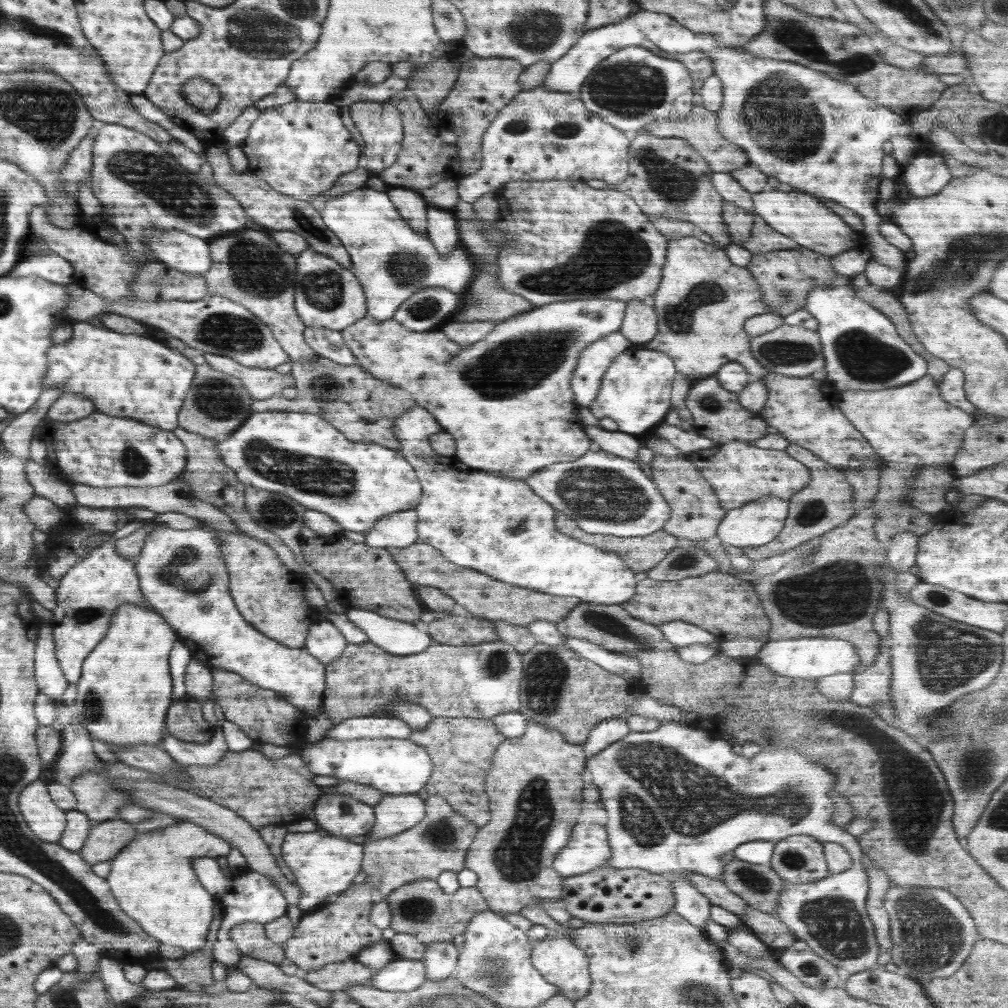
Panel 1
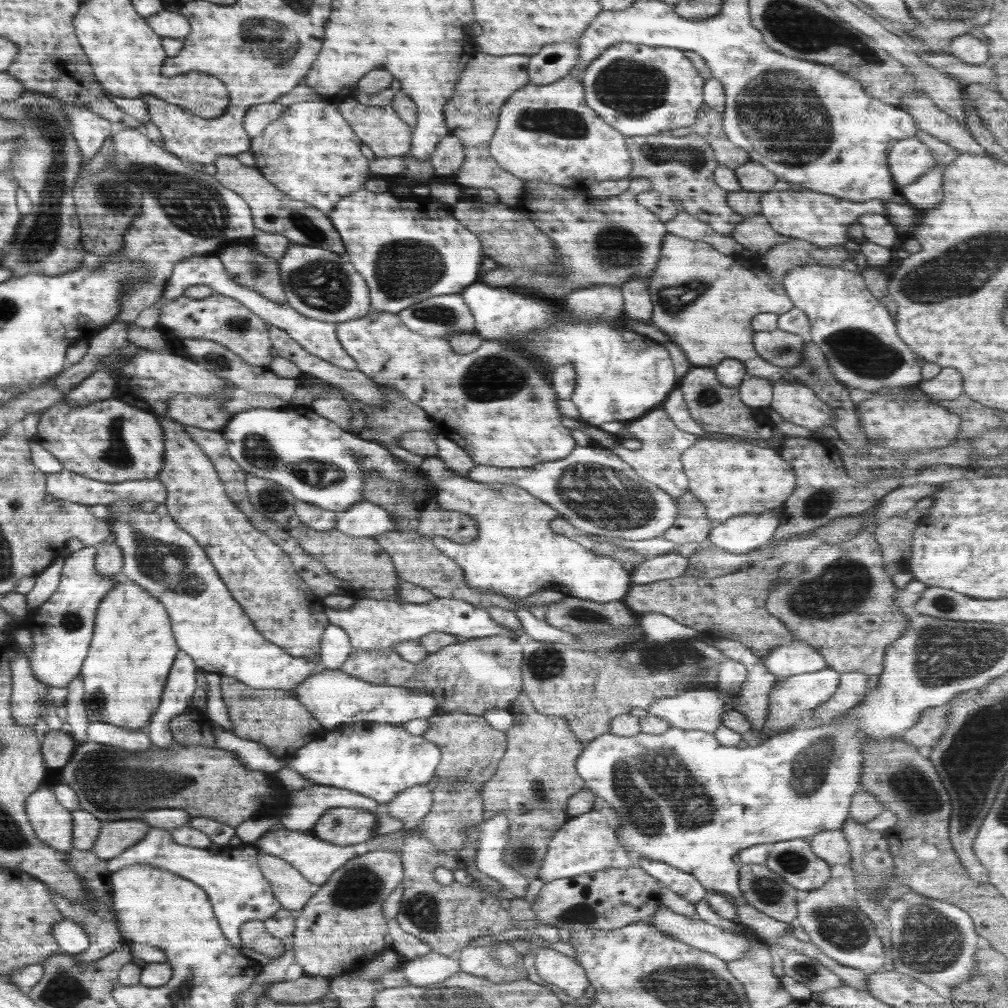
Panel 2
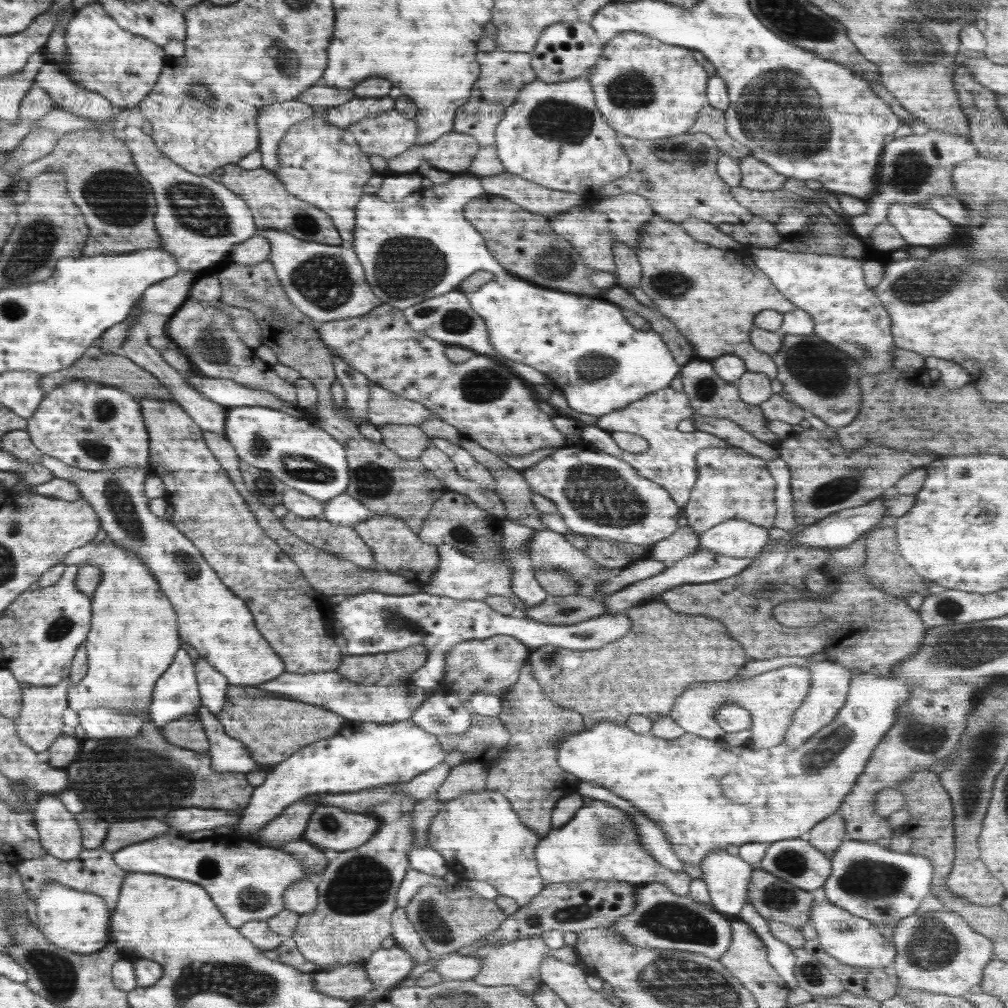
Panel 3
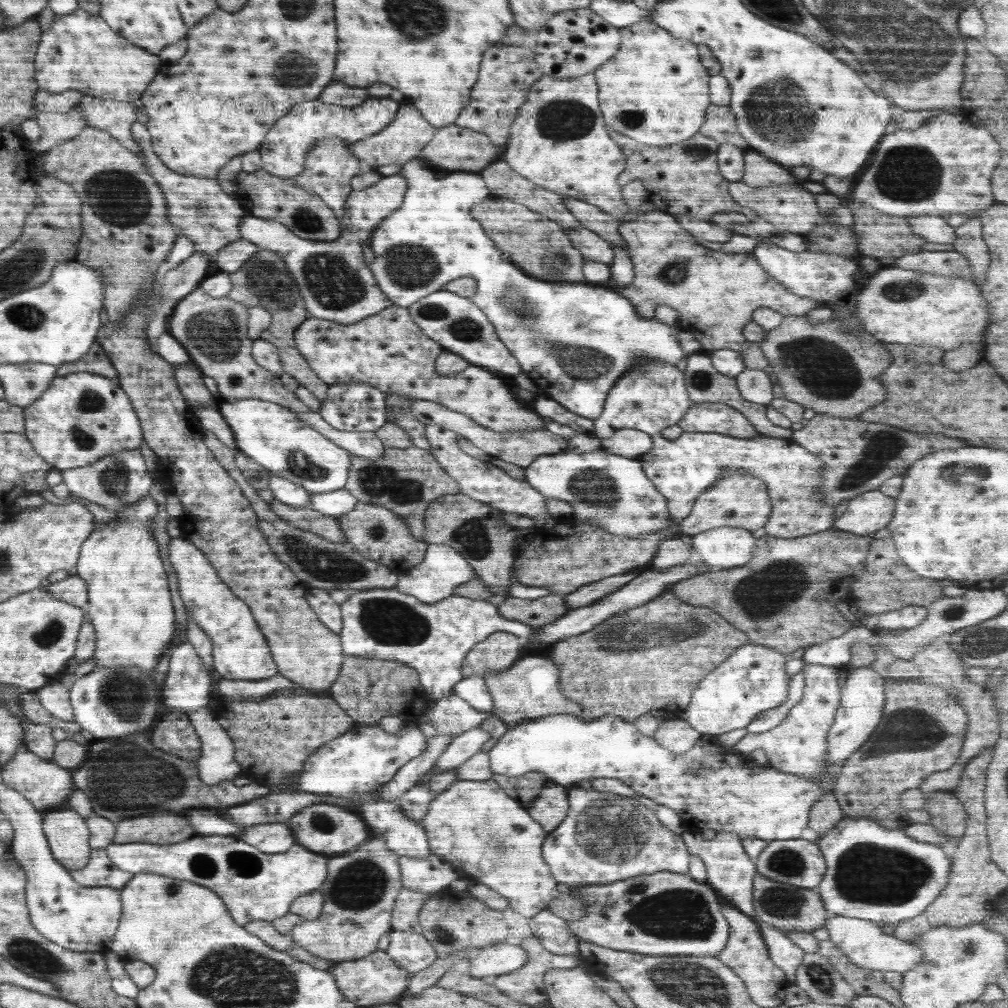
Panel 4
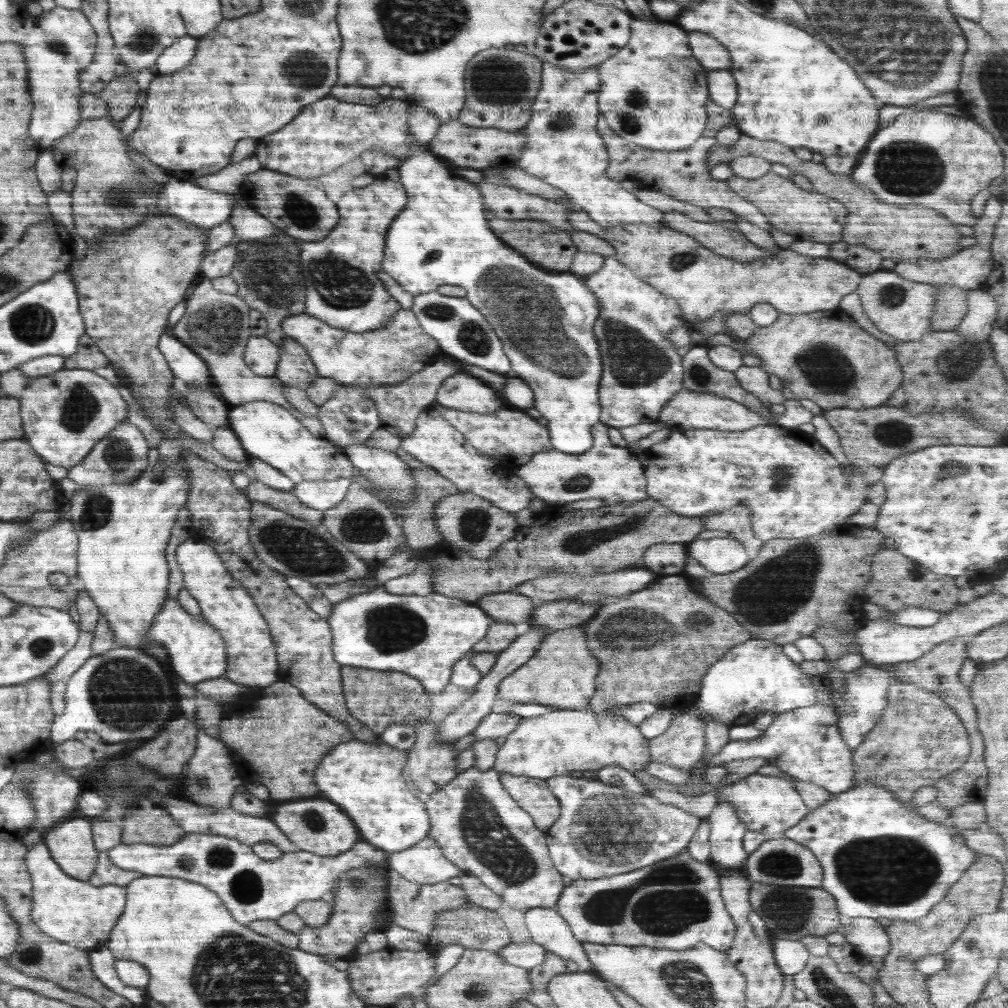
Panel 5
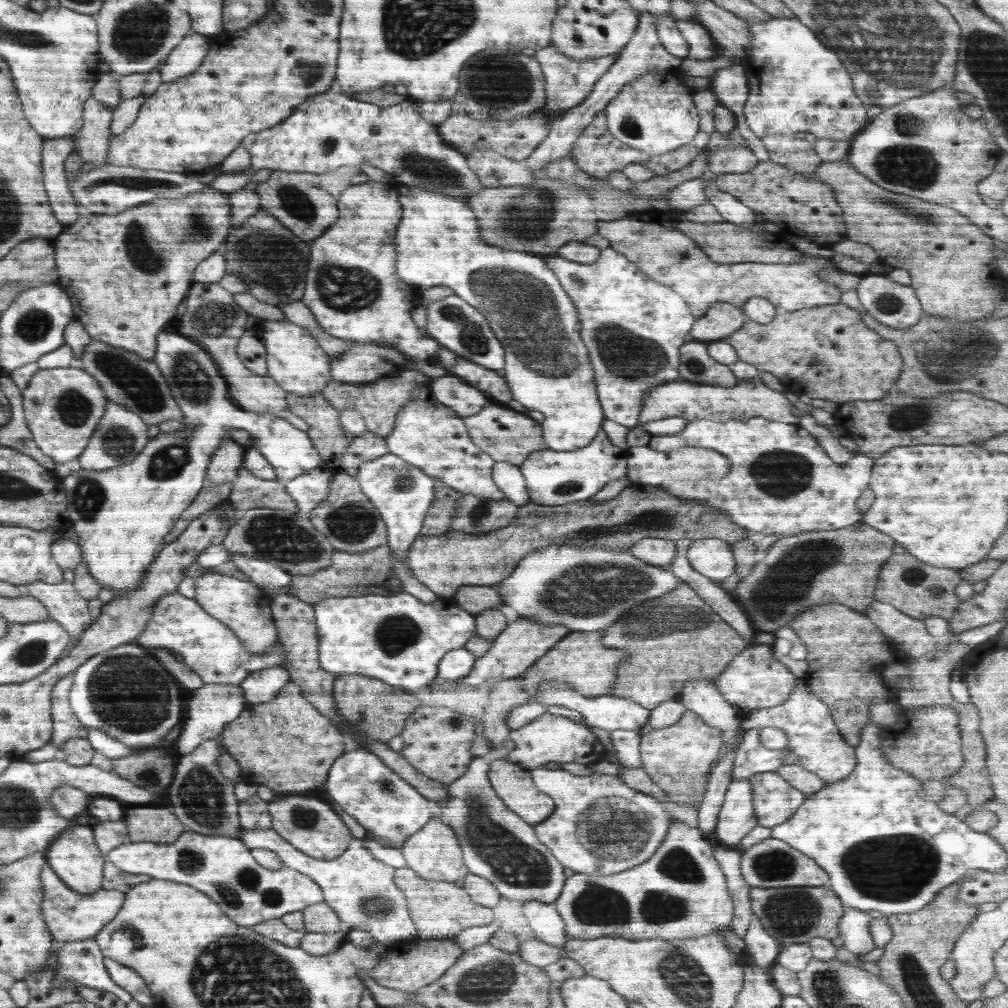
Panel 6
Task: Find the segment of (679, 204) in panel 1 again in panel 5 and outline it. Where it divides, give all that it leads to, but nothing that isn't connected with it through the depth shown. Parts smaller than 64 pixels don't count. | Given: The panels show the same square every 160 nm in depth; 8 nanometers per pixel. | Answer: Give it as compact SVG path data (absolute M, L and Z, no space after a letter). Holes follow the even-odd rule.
M600 113L597 122L598 134L603 138L606 149L608 149L608 178L621 183L624 180L632 182L638 181L646 190L656 190L660 194L666 194L668 198L674 198L686 204L699 206L701 209L728 209L742 220L761 230L770 229L770 222L760 213L760 209L739 195L728 189L726 181L718 181L712 179L710 167L708 167L708 158L710 158L710 150L717 141L714 137L701 136L688 149L674 151L656 151L644 149L641 146L620 138L608 126L604 115Z

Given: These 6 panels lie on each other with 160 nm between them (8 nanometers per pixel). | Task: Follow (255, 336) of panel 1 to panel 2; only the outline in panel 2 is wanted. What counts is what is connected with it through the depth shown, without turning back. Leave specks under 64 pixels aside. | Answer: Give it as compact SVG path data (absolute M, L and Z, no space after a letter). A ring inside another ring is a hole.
M213 294L208 298L196 300L183 295L167 300L162 305L158 318L160 329L170 329L180 339L199 338L217 342L252 366L268 366L272 362L273 356L270 356L270 353L273 346L267 324L234 298Z

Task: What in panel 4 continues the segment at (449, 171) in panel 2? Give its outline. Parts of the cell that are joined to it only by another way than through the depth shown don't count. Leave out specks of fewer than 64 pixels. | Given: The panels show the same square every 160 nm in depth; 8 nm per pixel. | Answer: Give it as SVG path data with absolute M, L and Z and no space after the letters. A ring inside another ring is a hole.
M451 124L435 129L432 140L426 144L424 149L420 151L420 155L416 156L414 160L423 162L432 168L440 166L440 168L448 168L448 170L466 170L470 173L479 173L496 161L496 147L489 140L487 134Z

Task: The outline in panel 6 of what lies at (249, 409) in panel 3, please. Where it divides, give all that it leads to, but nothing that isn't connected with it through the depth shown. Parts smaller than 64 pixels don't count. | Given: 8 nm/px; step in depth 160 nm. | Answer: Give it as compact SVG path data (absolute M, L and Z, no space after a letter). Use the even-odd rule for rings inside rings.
M162 332L157 339L154 361L182 411L184 428L172 434L158 434L134 461L126 465L106 470L84 470L80 467L62 478L67 493L70 530L79 538L84 562L101 588L103 585L110 586L115 595L131 593L138 585L143 584L147 570L154 564L155 558L165 545L162 539L202 490L211 456L223 443L223 439L228 438L226 435L230 429L244 430L250 435L252 448L259 450L260 454L267 458L275 470L277 480L283 483L318 468L323 460L319 450L312 444L312 439L284 418L278 418L275 414L253 413L236 404L230 397L227 382L220 376L210 353L206 353L198 343L179 332Z

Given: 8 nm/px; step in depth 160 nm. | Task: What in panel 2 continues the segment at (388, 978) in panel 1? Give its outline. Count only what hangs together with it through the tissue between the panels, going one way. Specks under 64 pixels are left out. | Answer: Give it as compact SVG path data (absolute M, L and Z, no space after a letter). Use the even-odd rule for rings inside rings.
M434 951L406 961L398 970L401 970L409 984L415 987L440 983L460 971L458 959Z

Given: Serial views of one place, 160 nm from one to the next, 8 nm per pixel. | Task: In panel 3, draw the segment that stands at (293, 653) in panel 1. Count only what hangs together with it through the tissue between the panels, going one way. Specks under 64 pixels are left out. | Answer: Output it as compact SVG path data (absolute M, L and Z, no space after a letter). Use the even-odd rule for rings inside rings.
M45 454L41 465L51 470L56 478L75 484L81 498L96 511L107 538L123 549L132 551L152 571L176 611L180 643L192 646L234 686L256 687L286 672L284 661L257 630L253 614L244 600L220 580L194 543L171 521L148 512L148 469L124 467L101 471L82 470Z

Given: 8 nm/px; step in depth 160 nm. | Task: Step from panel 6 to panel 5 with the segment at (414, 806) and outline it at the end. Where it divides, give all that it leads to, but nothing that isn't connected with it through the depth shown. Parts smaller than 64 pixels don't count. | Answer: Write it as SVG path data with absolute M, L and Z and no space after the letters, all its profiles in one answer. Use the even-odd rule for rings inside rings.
M352 738L334 747L314 771L314 782L320 792L340 808L355 822L363 840L378 849L397 853L410 849L427 836L431 824L425 804L408 789L408 779L404 774L408 750L398 750L384 742L362 742Z

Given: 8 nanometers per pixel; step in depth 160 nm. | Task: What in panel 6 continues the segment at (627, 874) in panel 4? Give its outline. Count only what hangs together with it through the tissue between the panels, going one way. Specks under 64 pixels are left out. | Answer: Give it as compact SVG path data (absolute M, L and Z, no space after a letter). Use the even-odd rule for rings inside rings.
M796 685L793 690L794 692L790 694L790 698L784 704L750 712L741 721L741 730L732 731L729 735L725 735L723 748L721 748L719 756L715 758L715 762L712 762L708 774L712 774L712 770L724 755L737 750L743 741L746 730L776 727L786 733L787 746L785 751L798 756L796 766L802 766L804 770L816 774L826 783L842 782L844 778L848 778L852 774L852 770L856 768L855 747L850 746L840 734L828 705L821 702L813 693L808 692L802 686ZM540 767L531 771L531 778L539 792L548 794L555 804L555 811L545 821L532 825L536 838L551 850L563 867L571 868L575 873L604 876L631 869L653 856L666 836L667 828L674 821L697 826L698 806L693 802L679 804L669 800L668 796L665 802L654 801L648 795L632 789L616 776L600 773L574 776L563 769L547 770Z

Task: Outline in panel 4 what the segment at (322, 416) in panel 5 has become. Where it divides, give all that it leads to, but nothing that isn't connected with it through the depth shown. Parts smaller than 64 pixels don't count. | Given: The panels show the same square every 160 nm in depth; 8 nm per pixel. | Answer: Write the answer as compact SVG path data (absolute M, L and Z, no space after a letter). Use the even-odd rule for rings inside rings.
M348 381L327 390L327 398L321 402L319 415L332 429L343 432L376 432L386 420L385 393L366 382Z

